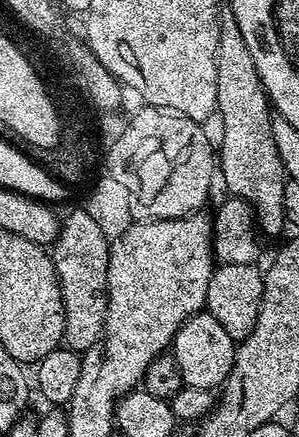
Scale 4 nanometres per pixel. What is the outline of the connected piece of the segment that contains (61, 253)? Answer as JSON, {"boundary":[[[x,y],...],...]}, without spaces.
{"boundary":[[[79,206],[67,218],[62,219],[60,234],[51,246],[53,265],[60,283],[61,300],[64,303],[64,345],[78,354],[96,347],[104,336],[107,294],[107,262],[110,261],[110,241],[84,207]]]}

